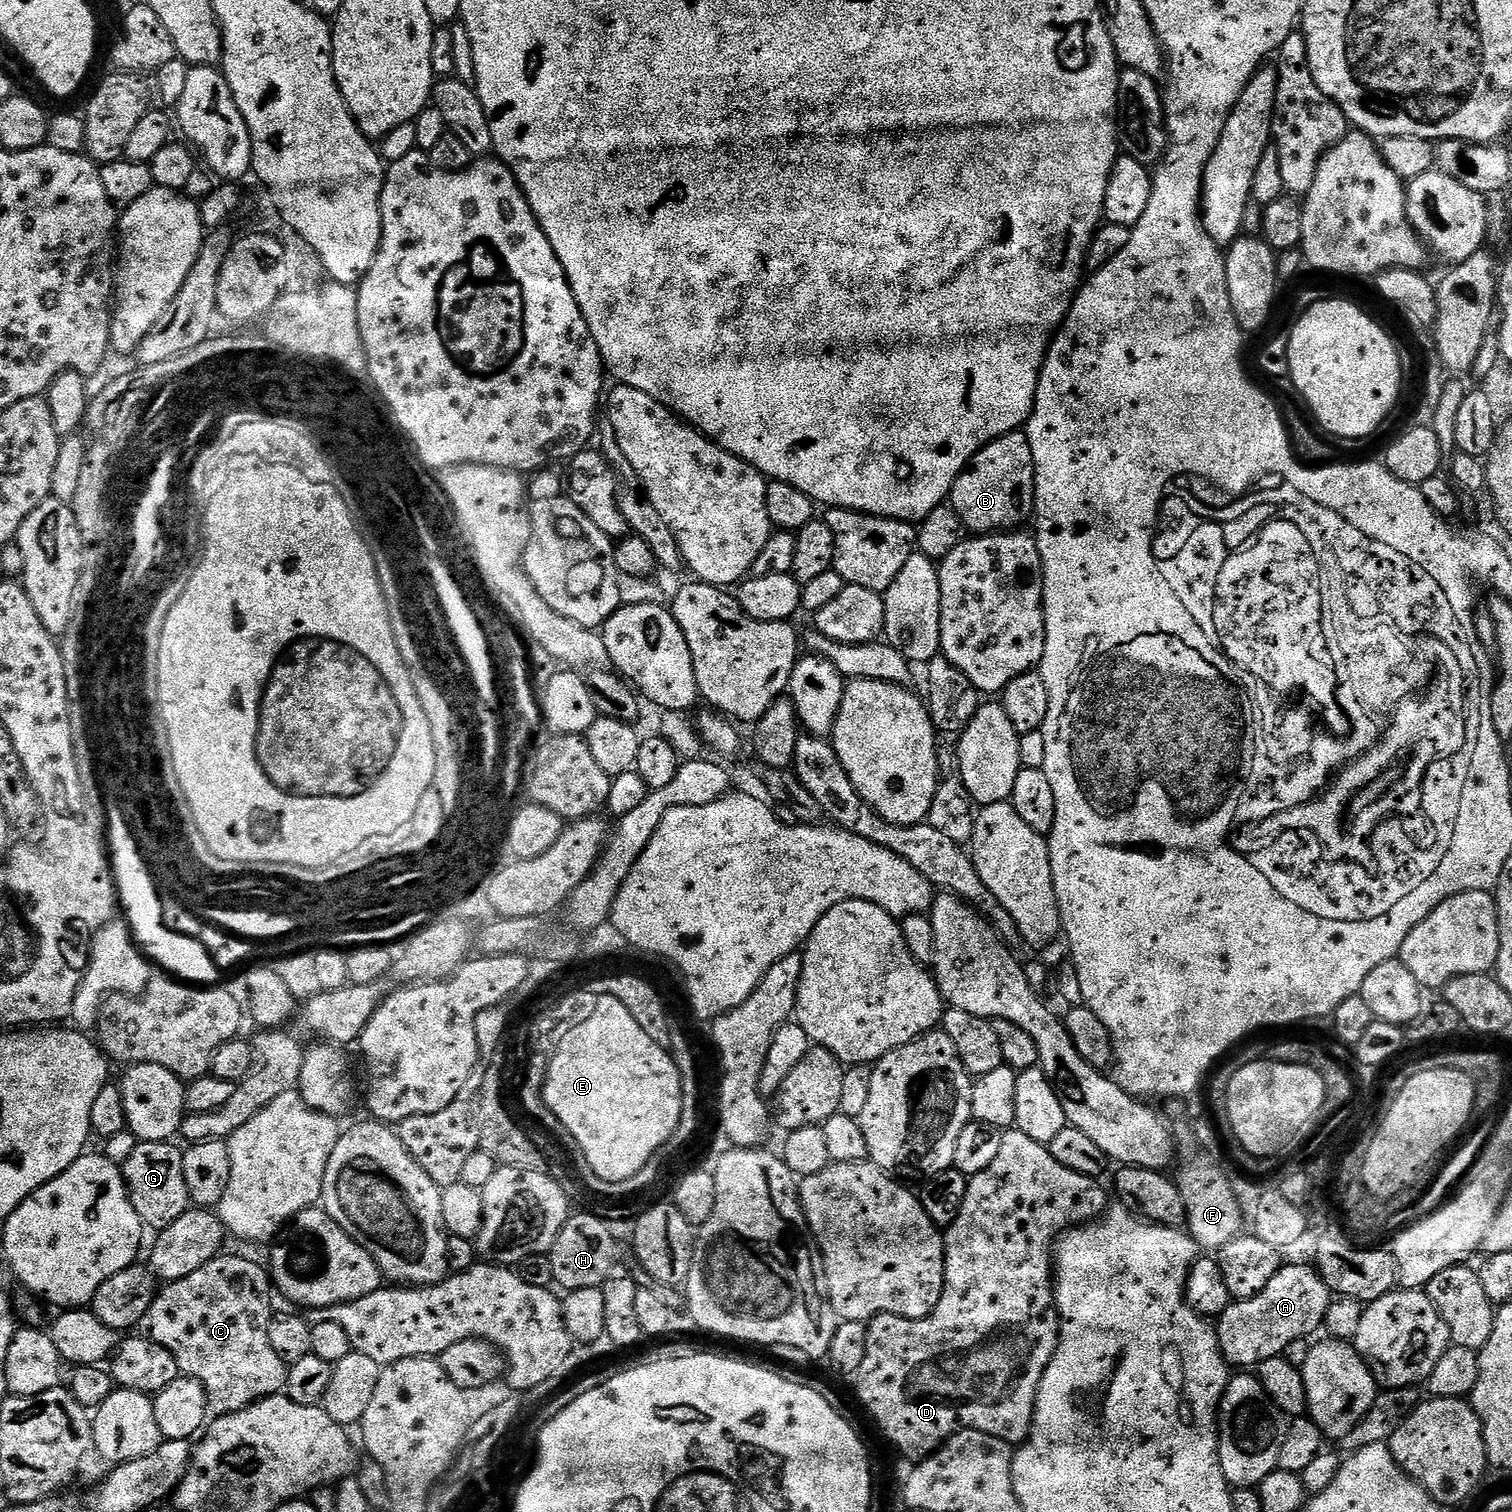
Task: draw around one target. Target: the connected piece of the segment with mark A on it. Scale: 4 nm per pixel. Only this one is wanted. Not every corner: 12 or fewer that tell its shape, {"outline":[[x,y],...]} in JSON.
{"outline":[[1285,1263],[1215,1321],[1224,1361],[1252,1370],[1321,1331],[1334,1294]]}

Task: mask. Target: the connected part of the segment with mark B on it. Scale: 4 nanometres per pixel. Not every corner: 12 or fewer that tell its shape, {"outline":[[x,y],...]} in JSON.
{"outline":[[1027,431],[990,442],[958,474],[950,506],[972,534],[1034,512]]}

